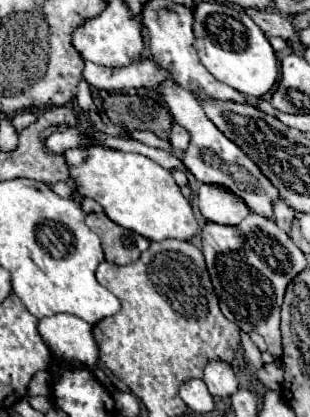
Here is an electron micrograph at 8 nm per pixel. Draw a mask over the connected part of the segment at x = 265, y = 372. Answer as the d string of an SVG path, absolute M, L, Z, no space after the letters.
M279 363L266 364L257 372L258 383L268 389L280 391L283 375L284 371Z

